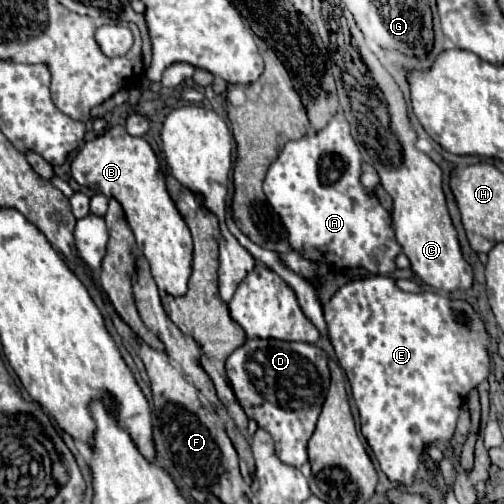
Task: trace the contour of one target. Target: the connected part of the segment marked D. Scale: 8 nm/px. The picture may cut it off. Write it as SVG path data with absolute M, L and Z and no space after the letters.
M248 339L242 347L238 347L226 361L226 375L242 405L248 419L254 419L260 429L266 429L276 445L276 455L294 467L300 467L308 461L306 443L314 433L328 385L330 385L330 369L328 357L322 349L310 343L292 343L292 341L276 341L276 339Z

